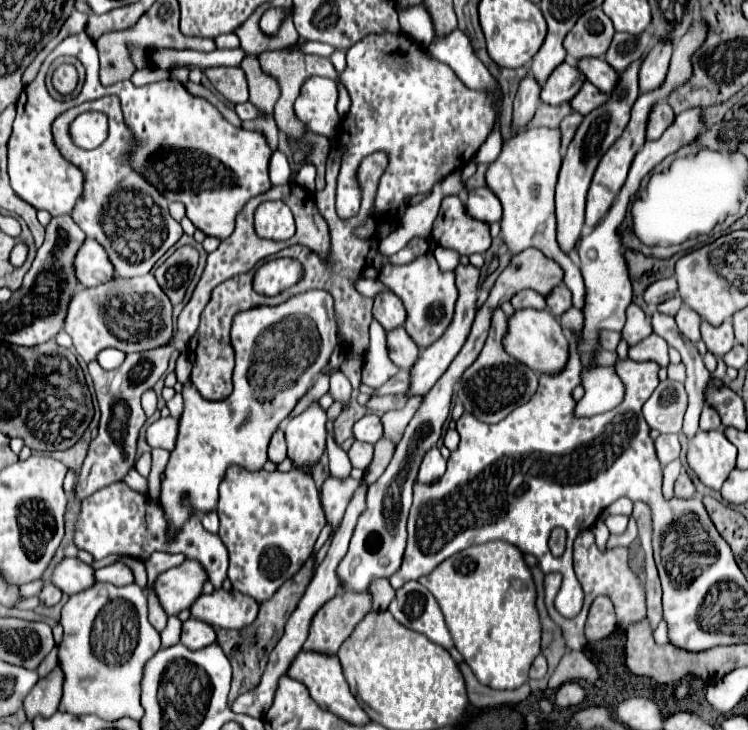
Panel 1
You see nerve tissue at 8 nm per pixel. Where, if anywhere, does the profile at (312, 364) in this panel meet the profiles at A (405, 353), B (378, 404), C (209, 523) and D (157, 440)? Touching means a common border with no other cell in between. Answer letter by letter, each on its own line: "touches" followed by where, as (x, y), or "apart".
A: apart
B: apart
C: touches (207, 511)
D: touches (175, 435)

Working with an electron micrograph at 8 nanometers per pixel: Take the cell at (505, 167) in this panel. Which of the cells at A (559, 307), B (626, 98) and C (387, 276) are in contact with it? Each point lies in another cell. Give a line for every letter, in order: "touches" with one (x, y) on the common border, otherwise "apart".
A: touches (570, 292)
B: touches (555, 210)
C: apart

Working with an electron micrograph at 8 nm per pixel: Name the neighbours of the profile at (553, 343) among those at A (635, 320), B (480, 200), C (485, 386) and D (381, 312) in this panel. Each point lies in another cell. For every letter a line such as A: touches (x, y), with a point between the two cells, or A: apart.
A: apart
B: apart
C: touches (510, 354)
D: apart

